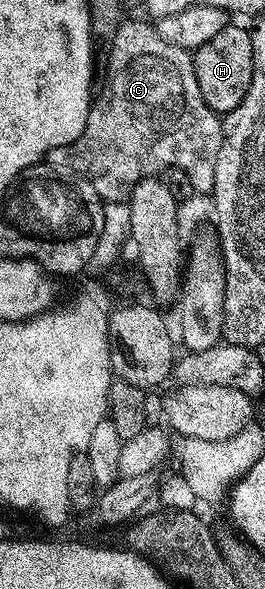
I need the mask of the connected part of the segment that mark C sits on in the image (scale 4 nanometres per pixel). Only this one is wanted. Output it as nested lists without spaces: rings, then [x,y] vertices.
[[[128,19],[118,27],[118,35],[114,35],[108,49],[108,80],[101,88],[105,89],[101,93],[99,90],[89,104],[88,122],[82,135],[78,135],[73,145],[54,147],[46,158],[47,164],[54,169],[63,170],[64,164],[68,164],[67,168],[75,176],[89,181],[105,203],[127,202],[141,177],[163,174],[166,167],[182,167],[182,171],[190,175],[190,183],[197,194],[211,194],[214,163],[224,142],[221,114],[215,113],[206,99],[202,99],[202,91],[198,91],[192,53],[166,42],[147,20],[144,21]]]

